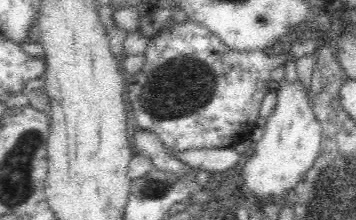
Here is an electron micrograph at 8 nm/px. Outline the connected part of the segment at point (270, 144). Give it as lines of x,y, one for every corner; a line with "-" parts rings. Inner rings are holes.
299,78
279,83
275,107
266,120
262,139
253,147
254,154
244,163
242,179
252,197
260,196
270,202
289,193
312,167
321,151
322,131
309,100
308,87

